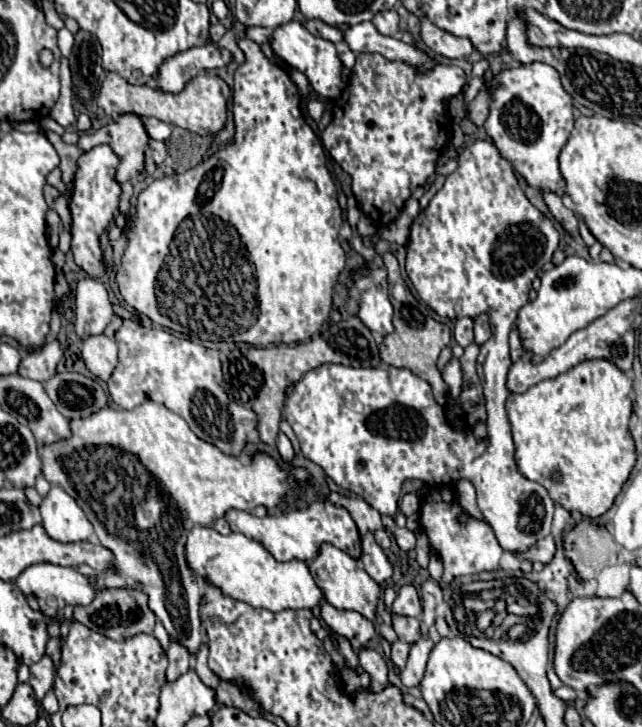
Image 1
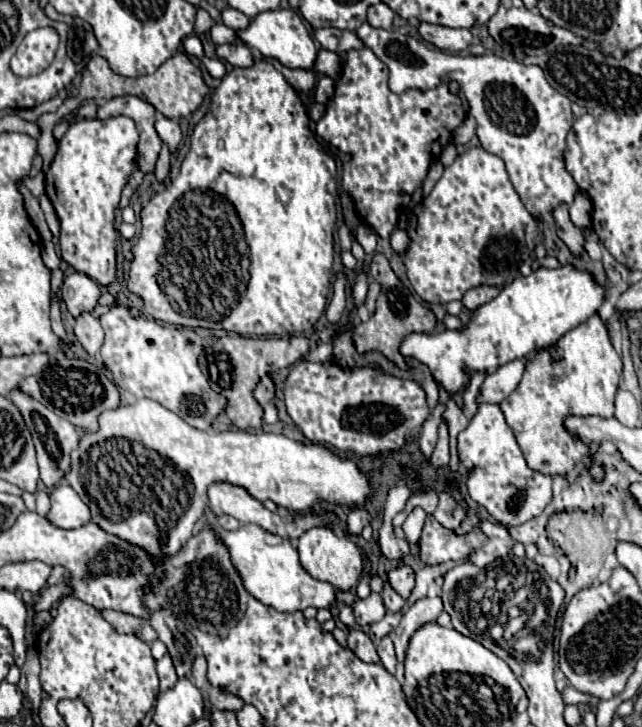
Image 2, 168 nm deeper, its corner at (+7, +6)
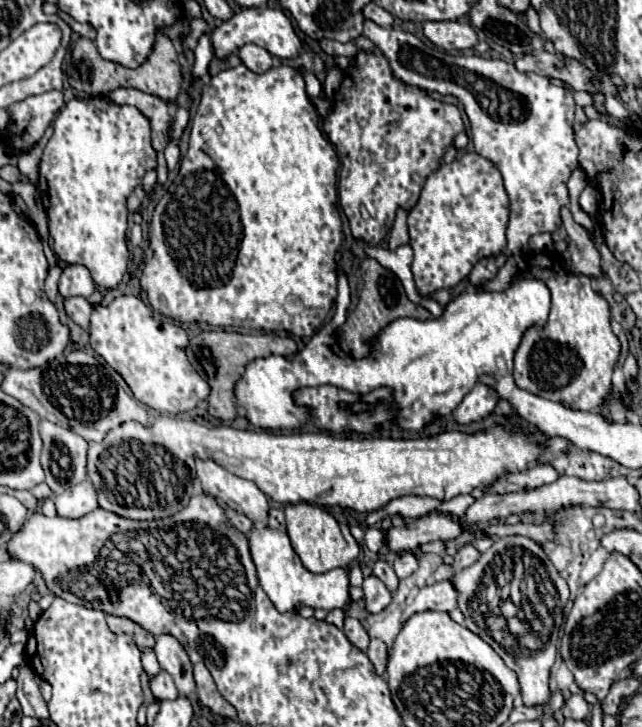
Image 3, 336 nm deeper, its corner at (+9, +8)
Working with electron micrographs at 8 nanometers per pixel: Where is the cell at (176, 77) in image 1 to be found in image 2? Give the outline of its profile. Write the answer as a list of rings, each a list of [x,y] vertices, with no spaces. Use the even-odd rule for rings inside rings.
[[[229,43],[229,45],[219,45],[217,55],[225,61],[229,61],[233,67],[251,67],[253,65],[253,53],[245,43]]]

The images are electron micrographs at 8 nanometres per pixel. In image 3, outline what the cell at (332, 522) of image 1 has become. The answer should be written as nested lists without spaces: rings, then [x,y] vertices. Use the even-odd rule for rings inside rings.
[[[197,461],[197,477],[205,495],[215,497],[219,503],[235,509],[237,513],[243,511],[243,515],[247,515],[253,523],[267,523],[271,505],[253,481],[229,473],[215,461]]]

